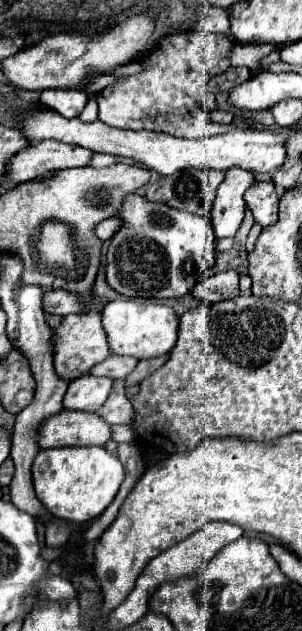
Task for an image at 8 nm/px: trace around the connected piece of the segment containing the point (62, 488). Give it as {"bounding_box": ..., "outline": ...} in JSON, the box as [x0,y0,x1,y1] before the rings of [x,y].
{"bounding_box":[32,447,124,525],"outline":[[[104,447],[40,449],[32,463],[32,481],[36,497],[54,517],[76,525],[86,525],[94,521],[112,503],[124,477],[124,465]]]}

